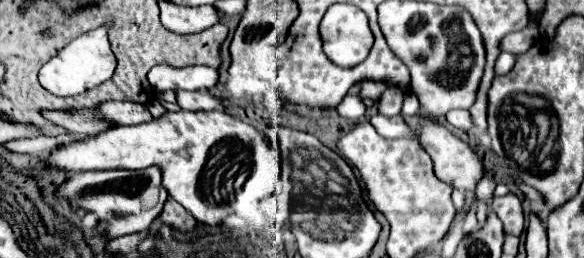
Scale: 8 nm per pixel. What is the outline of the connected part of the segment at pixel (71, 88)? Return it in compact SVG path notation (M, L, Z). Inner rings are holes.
M108 25L98 27L96 31L84 33L69 43L55 57L50 59L42 69L40 69L40 83L54 95L68 97L68 95L78 95L88 89L98 87L100 83L108 81L117 66L116 57L107 35Z

